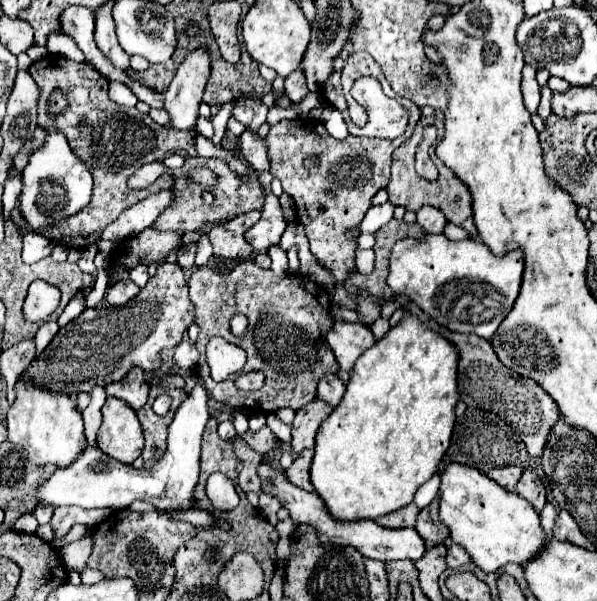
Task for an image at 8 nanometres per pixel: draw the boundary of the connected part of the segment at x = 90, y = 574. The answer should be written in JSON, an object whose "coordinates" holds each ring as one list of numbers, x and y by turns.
{"coordinates":[[86,567,82,572,81,572,81,579,83,584,87,585,93,585,98,583,100,580,104,579,104,575,95,569]]}

